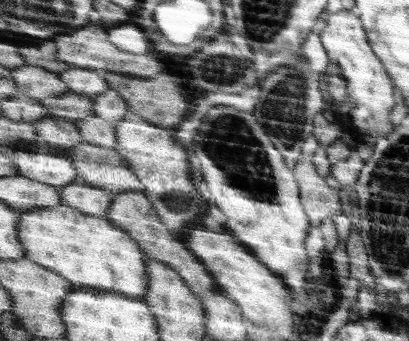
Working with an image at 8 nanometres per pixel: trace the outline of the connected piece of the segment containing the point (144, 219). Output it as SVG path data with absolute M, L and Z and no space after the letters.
M143 192L117 194L114 207L107 217L114 225L120 226L123 230L133 234L133 237L140 241L149 257L167 263L181 273L195 293L199 294L203 291L213 291L215 289L215 281L213 281L215 278L211 277L208 267L205 267L206 264L189 248L184 239L179 241L179 239L173 237L171 229L162 221L156 206L147 194Z

